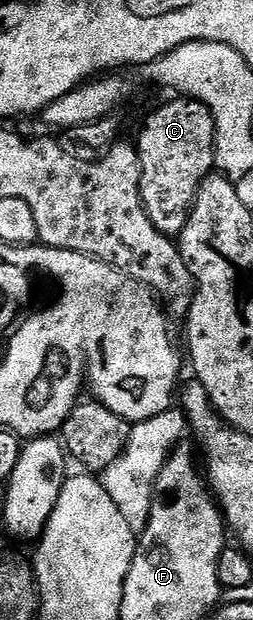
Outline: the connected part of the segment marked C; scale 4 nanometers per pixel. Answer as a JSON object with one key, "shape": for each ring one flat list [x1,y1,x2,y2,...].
{"shape":[[194,98,170,99,146,120,135,145,141,165,139,192,143,208,159,232,179,236,189,219,199,184,214,169,215,120,209,109]]}

